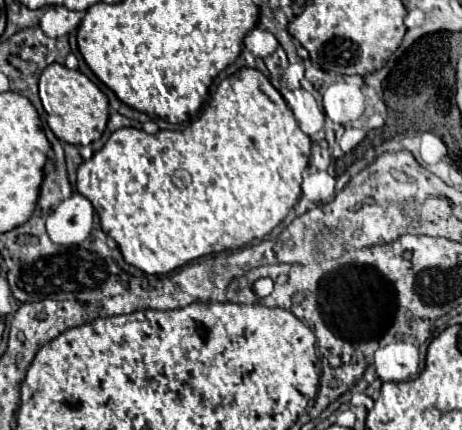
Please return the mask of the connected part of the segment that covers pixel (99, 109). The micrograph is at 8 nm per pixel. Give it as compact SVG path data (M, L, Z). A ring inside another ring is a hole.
M50 64L40 76L40 100L46 110L46 120L52 132L68 144L88 146L98 140L108 122L108 98L106 94L82 72L70 70L64 64Z

